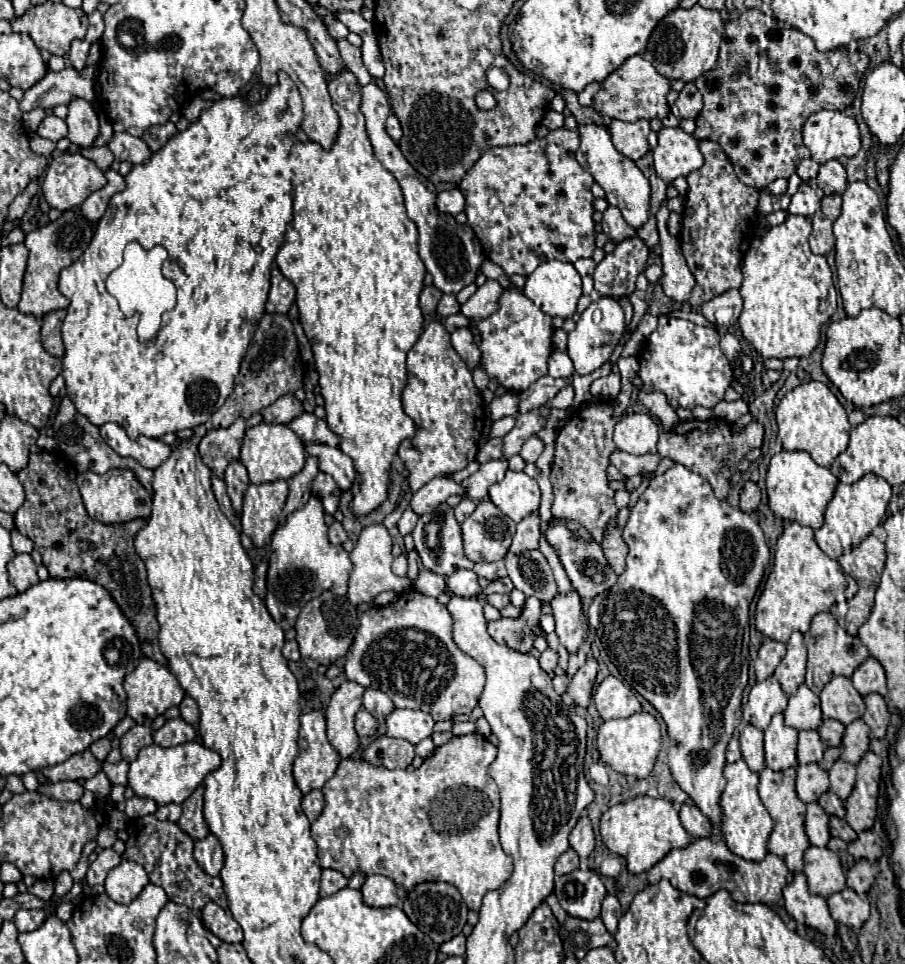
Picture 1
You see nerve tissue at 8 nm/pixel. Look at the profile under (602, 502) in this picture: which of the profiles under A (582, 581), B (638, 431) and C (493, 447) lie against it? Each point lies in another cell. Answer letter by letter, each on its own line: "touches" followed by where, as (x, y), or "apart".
A: touches (574, 530)
B: touches (613, 431)
C: apart

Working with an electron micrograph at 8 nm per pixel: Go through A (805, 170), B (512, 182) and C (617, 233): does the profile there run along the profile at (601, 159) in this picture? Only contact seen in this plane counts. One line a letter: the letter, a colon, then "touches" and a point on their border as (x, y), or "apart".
A: apart
B: touches (577, 159)
C: touches (622, 216)

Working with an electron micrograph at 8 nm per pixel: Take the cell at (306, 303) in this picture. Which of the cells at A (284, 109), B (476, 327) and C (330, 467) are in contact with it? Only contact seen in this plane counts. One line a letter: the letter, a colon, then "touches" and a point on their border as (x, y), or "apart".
A: touches (292, 200)
B: apart
C: touches (352, 461)

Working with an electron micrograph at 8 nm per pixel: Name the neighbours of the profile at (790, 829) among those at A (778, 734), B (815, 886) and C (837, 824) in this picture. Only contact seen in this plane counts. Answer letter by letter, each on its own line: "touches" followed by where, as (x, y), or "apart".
A: touches (780, 770)
B: touches (802, 858)
C: apart

